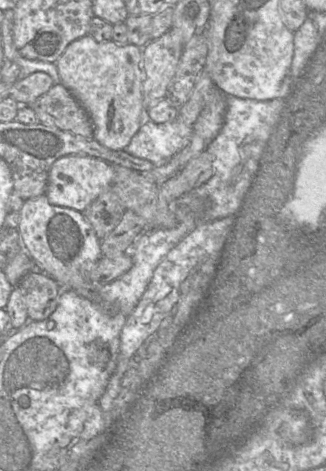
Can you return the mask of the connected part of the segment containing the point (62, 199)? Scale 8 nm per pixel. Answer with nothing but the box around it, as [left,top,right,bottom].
[45,154,114,212]

